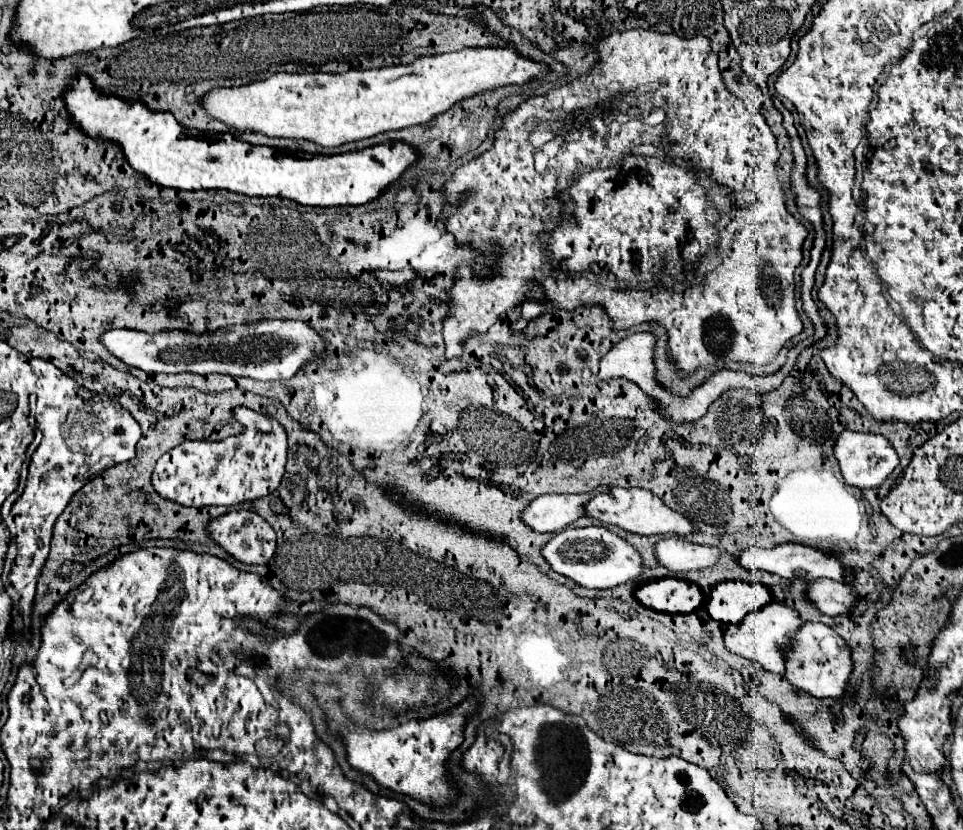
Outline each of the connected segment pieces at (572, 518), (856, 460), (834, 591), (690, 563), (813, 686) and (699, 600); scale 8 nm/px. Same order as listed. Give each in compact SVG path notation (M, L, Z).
M601 485L597 491L581 495L541 495L525 507L523 521L537 533L557 533L583 517L583 507L587 507L595 495L607 495L607 491L611 489L607 485Z
M843 431L837 439L837 445L835 445L835 457L839 461L839 467L841 467L845 481L855 487L877 487L899 465L899 457L893 449L891 441L885 439L883 435L873 435L873 433Z
M819 579L815 583L809 583L807 597L821 613L831 615L831 617L847 615L851 607L859 601L853 587L831 581L831 579Z
M683 537L661 539L655 545L655 551L657 551L659 563L673 573L713 567L723 555L723 549L719 549L719 547L697 545L697 543L685 541Z
M805 623L801 631L795 635L791 651L787 653L787 671L785 677L797 689L819 697L819 699L841 699L845 695L845 687L849 685L853 673L851 647L841 639L829 625L823 623Z
M661 579L647 583L635 591L635 597L649 609L663 613L689 613L703 607L705 593L683 579Z

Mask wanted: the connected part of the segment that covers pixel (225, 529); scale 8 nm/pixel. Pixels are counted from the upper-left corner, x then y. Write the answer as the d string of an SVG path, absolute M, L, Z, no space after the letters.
M231 511L211 521L209 533L243 563L267 563L275 553L275 531L253 511Z

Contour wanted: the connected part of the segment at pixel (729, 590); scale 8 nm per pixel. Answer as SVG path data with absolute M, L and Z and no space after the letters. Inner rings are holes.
M725 581L709 591L705 609L715 621L739 625L751 611L767 603L773 603L769 587L747 581Z

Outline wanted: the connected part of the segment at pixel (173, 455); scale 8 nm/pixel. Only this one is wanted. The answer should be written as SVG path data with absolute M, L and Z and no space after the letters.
M235 407L233 415L243 426L243 435L223 441L185 441L157 461L151 479L161 497L185 507L229 507L265 497L277 489L287 461L287 435L283 425L245 407Z

